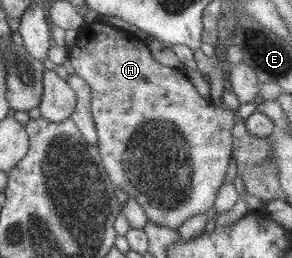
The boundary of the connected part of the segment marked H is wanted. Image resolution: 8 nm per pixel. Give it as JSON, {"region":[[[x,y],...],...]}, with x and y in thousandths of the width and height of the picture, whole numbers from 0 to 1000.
{"region":[[[291,89],[271,116],[257,171],[236,178],[236,229],[253,283],[301,318],[312,345],[312,442],[329,488],[336,562],[329,562],[356,636],[363,678],[377,690],[390,725],[455,764],[493,810],[510,860],[555,880],[579,880],[606,891],[644,849],[671,833],[709,833],[723,802],[733,798],[753,721],[777,694],[777,663],[795,609],[795,504],[808,457],[808,434],[764,403],[740,411],[726,388],[705,388],[699,372],[678,364],[678,349],[644,310],[634,283],[592,260],[575,260],[541,244],[507,190],[503,163],[486,159],[462,136],[438,132],[414,109],[349,89]]]}

